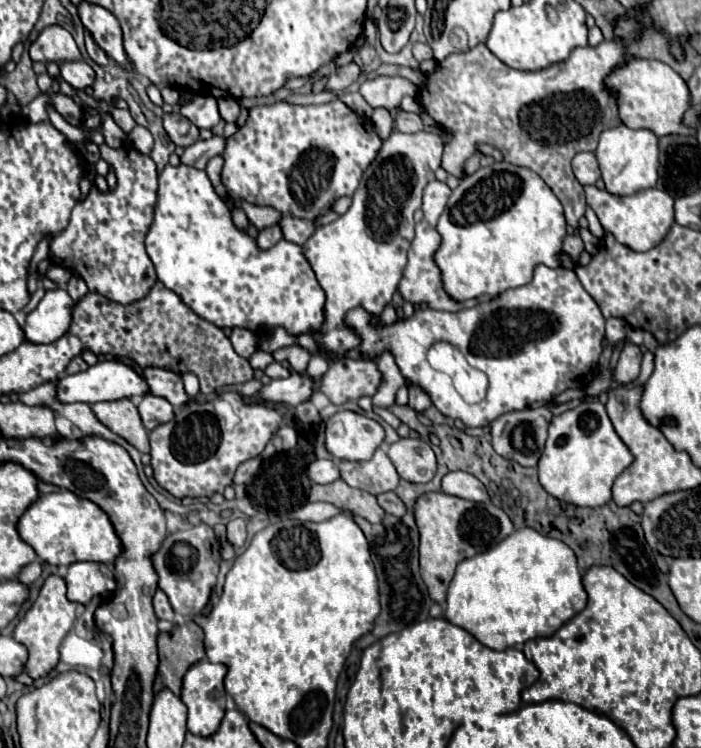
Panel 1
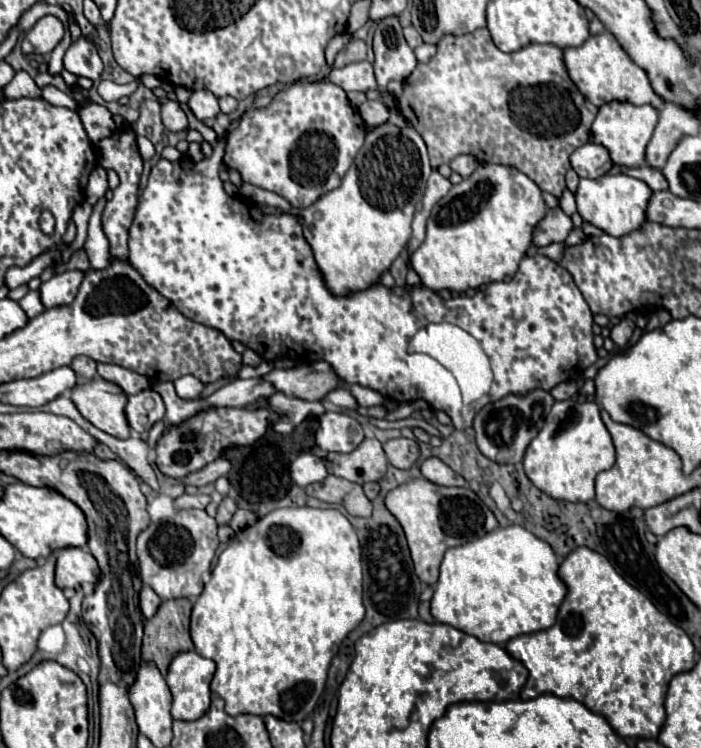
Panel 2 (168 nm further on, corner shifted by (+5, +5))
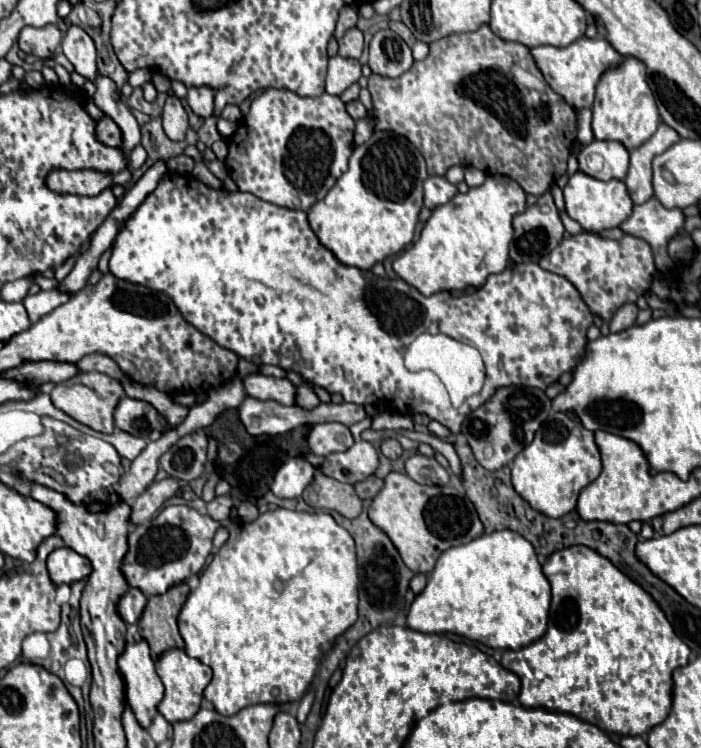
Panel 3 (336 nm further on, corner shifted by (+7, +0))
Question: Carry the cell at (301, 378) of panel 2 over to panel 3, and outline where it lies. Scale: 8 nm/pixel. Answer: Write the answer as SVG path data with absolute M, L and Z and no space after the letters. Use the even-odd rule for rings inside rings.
M252 373L244 377L244 391L248 397L260 399L260 401L278 401L280 405L292 405L296 397L296 387L288 379L276 379L266 377L262 373Z

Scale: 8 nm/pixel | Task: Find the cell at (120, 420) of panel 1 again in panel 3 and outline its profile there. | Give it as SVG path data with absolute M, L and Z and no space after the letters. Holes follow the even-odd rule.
M96 371L80 373L50 389L50 399L58 409L62 409L66 415L76 419L78 423L88 425L94 431L102 431L102 433L114 431L114 409L122 395L124 395L124 389L116 379L112 379L104 373L96 373Z

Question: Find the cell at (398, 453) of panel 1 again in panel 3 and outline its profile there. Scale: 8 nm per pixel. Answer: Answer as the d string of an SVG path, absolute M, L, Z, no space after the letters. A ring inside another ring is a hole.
M384 439L382 445L380 445L380 451L388 457L388 459L396 459L402 455L402 447L396 439Z

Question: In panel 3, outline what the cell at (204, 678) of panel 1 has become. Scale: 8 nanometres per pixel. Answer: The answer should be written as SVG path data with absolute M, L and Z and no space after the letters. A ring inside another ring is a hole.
M172 649L172 651L164 651L164 655L160 655L160 659L156 661L156 673L160 675L160 679L164 683L164 697L158 703L158 711L170 723L192 719L192 715L196 715L196 711L200 709L202 691L212 679L212 669L208 665L200 663L198 659L188 657L184 649Z

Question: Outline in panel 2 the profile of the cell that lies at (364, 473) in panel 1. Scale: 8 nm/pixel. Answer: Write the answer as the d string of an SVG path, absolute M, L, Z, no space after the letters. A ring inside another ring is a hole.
M364 438L364 442L350 454L328 454L326 468L328 474L346 478L356 484L366 484L378 482L386 476L388 458L376 438Z

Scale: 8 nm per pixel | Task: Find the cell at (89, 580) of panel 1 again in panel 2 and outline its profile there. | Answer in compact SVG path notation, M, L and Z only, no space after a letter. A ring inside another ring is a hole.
M62 548L56 562L56 586L80 588L84 584L96 584L100 568L96 558L86 548Z

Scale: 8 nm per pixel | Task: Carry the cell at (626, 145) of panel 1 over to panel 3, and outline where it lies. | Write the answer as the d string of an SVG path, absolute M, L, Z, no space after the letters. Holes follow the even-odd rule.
M622 57L620 65L608 67L598 85L592 105L592 131L596 139L620 141L626 149L640 147L650 139L660 125L654 95L646 83L646 65L636 57Z

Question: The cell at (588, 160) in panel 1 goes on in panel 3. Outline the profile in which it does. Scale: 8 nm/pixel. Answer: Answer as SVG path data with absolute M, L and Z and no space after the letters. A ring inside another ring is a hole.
M592 141L578 157L580 171L594 179L624 179L628 173L628 149L616 141Z

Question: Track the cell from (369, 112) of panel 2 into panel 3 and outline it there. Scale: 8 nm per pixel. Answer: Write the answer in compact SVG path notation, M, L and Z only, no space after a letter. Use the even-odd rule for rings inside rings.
M356 99L356 101L350 101L350 103L346 103L346 111L348 111L348 115L352 117L352 119L364 119L366 117L366 107Z

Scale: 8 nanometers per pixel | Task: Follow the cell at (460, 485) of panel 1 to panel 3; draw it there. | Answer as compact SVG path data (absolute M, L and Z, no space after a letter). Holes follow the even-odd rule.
M412 455L406 459L404 467L406 475L422 485L446 485L450 479L448 471L434 457L430 459L424 455Z

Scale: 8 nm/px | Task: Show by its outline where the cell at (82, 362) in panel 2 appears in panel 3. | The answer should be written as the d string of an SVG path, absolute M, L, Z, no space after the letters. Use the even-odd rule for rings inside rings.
M102 353L86 355L84 359L78 361L78 367L80 367L80 371L98 371L98 373L110 375L110 377L114 377L118 381L126 379L126 375L120 371L120 367L114 363L114 359L108 357L108 355L102 355Z

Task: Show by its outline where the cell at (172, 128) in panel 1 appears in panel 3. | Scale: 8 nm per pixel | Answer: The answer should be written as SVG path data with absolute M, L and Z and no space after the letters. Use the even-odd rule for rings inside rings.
M170 95L164 103L162 125L164 125L166 135L174 141L182 141L186 131L188 131L188 115L186 115L186 111L176 95Z

